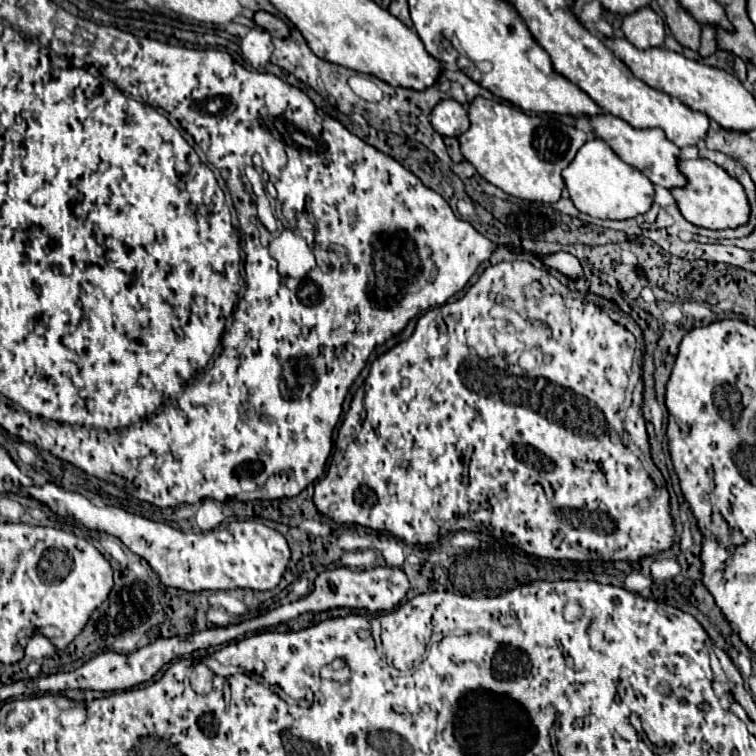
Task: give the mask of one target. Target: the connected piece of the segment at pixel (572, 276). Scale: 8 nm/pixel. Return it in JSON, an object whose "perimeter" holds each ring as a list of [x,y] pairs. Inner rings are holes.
{"perimeter":[[[555,252],[555,254],[545,254],[545,256],[539,254],[537,258],[543,262],[543,266],[559,270],[569,280],[579,280],[583,276],[581,262],[573,254],[569,254],[569,252]]]}

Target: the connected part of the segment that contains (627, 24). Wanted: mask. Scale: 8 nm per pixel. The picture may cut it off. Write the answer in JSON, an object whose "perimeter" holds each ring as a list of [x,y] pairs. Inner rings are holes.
{"perimeter":[[[641,8],[635,14],[625,16],[621,30],[625,32],[625,38],[639,50],[663,46],[665,40],[665,22],[651,8]]]}

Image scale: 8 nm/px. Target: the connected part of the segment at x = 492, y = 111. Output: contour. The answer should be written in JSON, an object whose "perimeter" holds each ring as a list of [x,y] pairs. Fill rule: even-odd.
{"perimeter":[[[477,98],[469,104],[469,130],[459,136],[461,154],[475,170],[505,194],[531,202],[557,202],[565,186],[561,170],[575,158],[577,150],[587,142],[587,134],[577,130],[571,120],[557,114],[529,116],[523,110]]]}

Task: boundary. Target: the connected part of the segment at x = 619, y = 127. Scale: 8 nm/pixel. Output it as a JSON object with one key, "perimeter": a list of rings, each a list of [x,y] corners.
{"perimeter":[[[597,114],[597,116],[587,116],[595,138],[601,138],[607,142],[621,160],[627,164],[633,164],[637,170],[641,170],[653,184],[661,184],[665,188],[675,188],[685,184],[685,176],[681,176],[677,168],[679,160],[679,148],[665,138],[665,134],[659,128],[649,128],[649,130],[639,130],[627,124],[625,120],[613,116],[613,114]]]}

